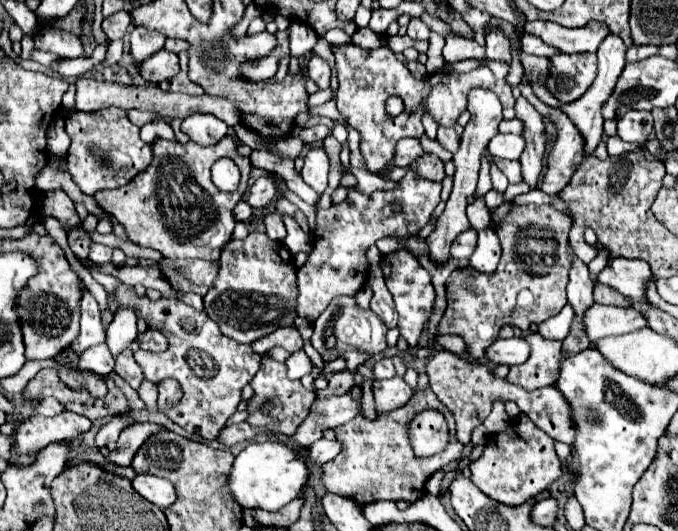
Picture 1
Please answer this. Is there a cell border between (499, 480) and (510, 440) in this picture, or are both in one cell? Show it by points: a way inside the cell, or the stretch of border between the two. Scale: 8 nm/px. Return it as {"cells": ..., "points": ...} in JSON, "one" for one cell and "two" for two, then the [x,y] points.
{"cells":"one","points":[[517,462]]}

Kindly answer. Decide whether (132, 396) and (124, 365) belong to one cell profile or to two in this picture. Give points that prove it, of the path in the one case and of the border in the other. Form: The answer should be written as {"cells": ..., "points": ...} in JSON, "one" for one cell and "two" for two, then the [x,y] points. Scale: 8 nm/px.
{"cells":"two","points":[[114,371],[122,378],[122,380],[124,380],[124,382],[127,382],[134,390],[138,391]]}

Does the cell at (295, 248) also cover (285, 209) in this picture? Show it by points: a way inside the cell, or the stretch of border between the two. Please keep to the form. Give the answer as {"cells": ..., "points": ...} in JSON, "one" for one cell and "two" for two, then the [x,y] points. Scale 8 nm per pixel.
{"cells":"two","points":[[283,219],[286,216],[291,216],[292,218],[296,219],[296,222],[300,225],[300,228],[302,228],[302,230],[305,233],[312,233]]}

